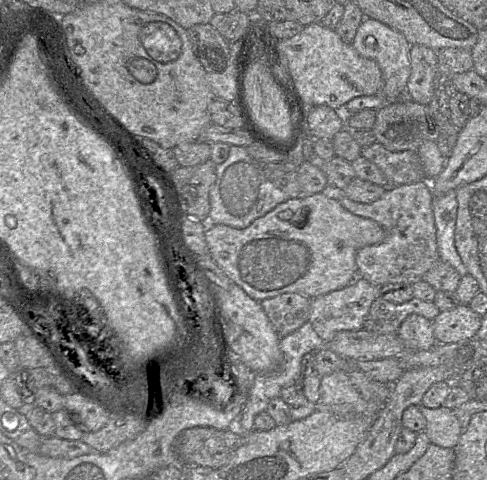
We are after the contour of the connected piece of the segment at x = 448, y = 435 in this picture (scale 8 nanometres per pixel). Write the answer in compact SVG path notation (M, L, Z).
M419 405L425 418L424 432L430 443L444 448L454 448L462 433L462 427L453 409L444 405L438 408L427 408Z

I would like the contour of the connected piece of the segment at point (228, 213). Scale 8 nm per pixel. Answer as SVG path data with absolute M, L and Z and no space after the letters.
M230 146L227 159L216 166L216 181L209 193L209 217L215 224L247 228L254 220L290 199L265 176L245 146Z

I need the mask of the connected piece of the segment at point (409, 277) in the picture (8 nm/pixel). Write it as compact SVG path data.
M423 180L391 187L386 189L380 199L370 204L354 202L346 197L344 192L336 195L346 210L377 222L386 233L382 243L366 246L358 251L357 278L363 278L377 287L390 283L412 285L423 280L423 276L440 260L430 182Z

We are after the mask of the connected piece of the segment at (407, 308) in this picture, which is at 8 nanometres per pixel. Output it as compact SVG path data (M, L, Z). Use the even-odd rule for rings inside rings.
M379 296L371 304L362 329L378 334L397 334L401 323L408 316L417 314L433 321L440 312L434 302L412 298L395 304Z

